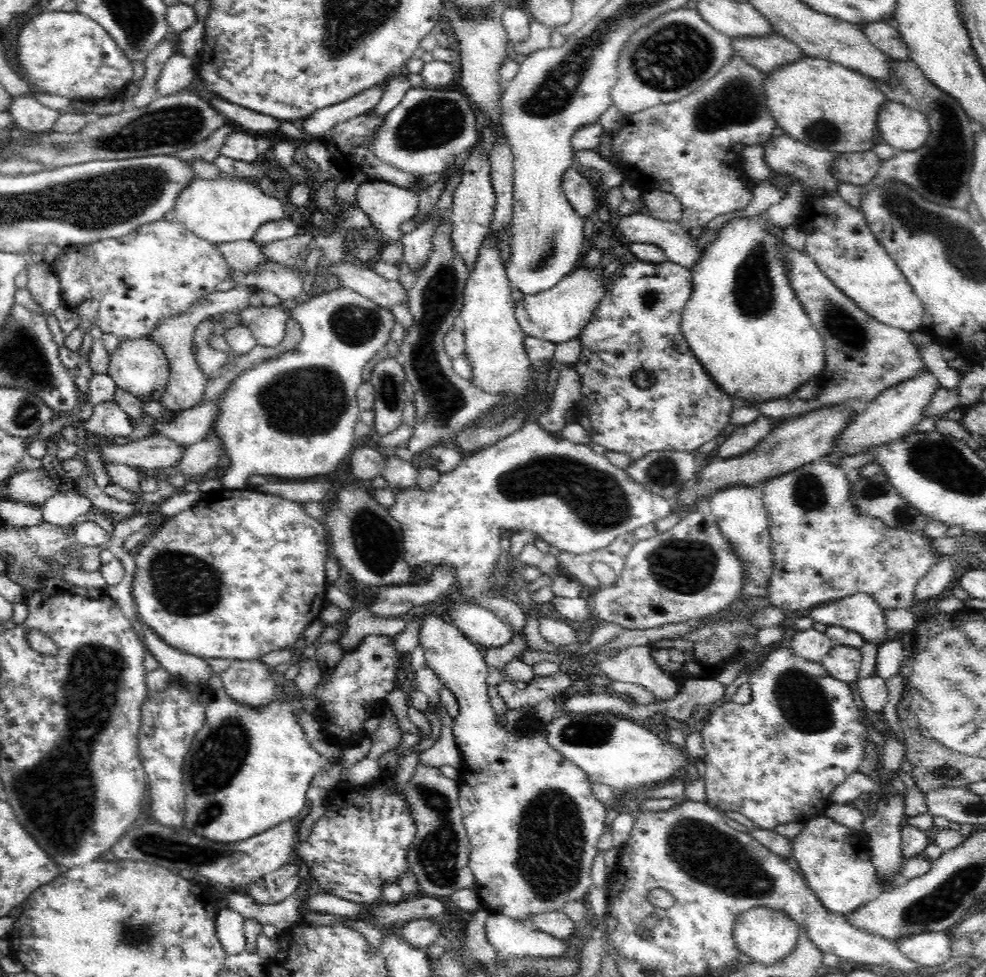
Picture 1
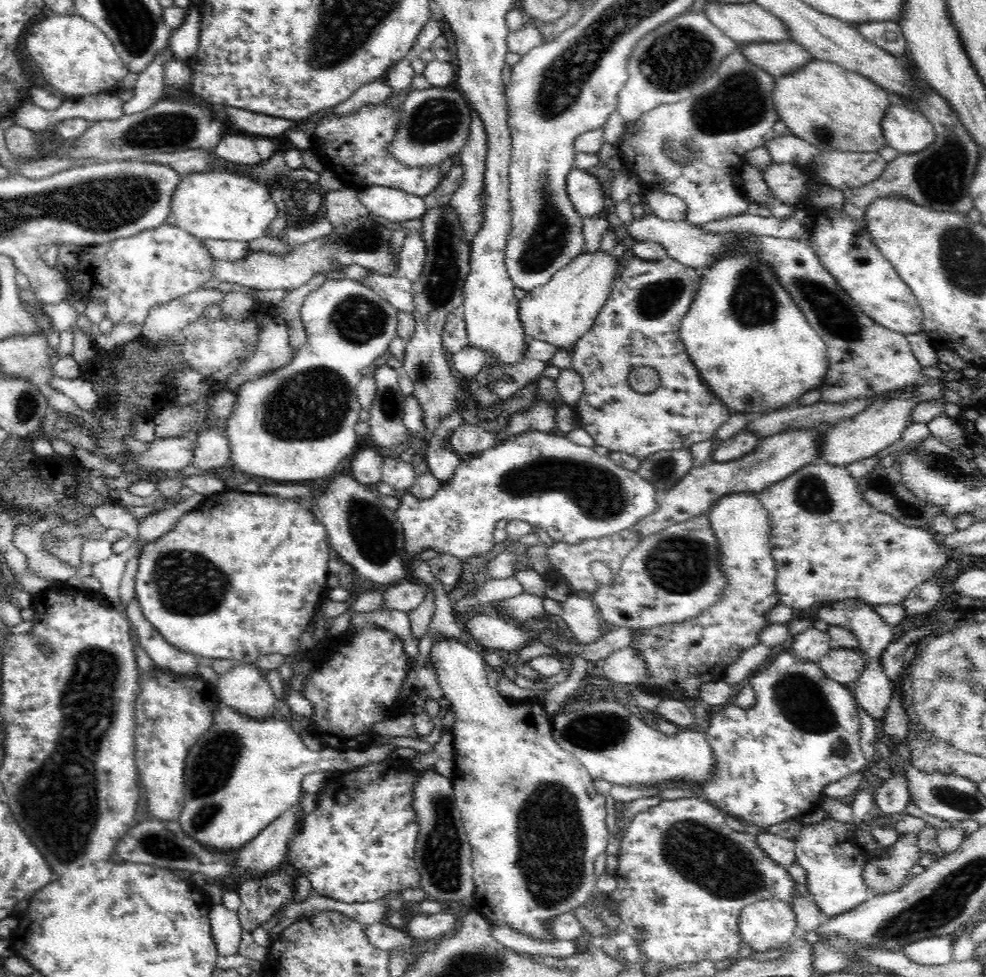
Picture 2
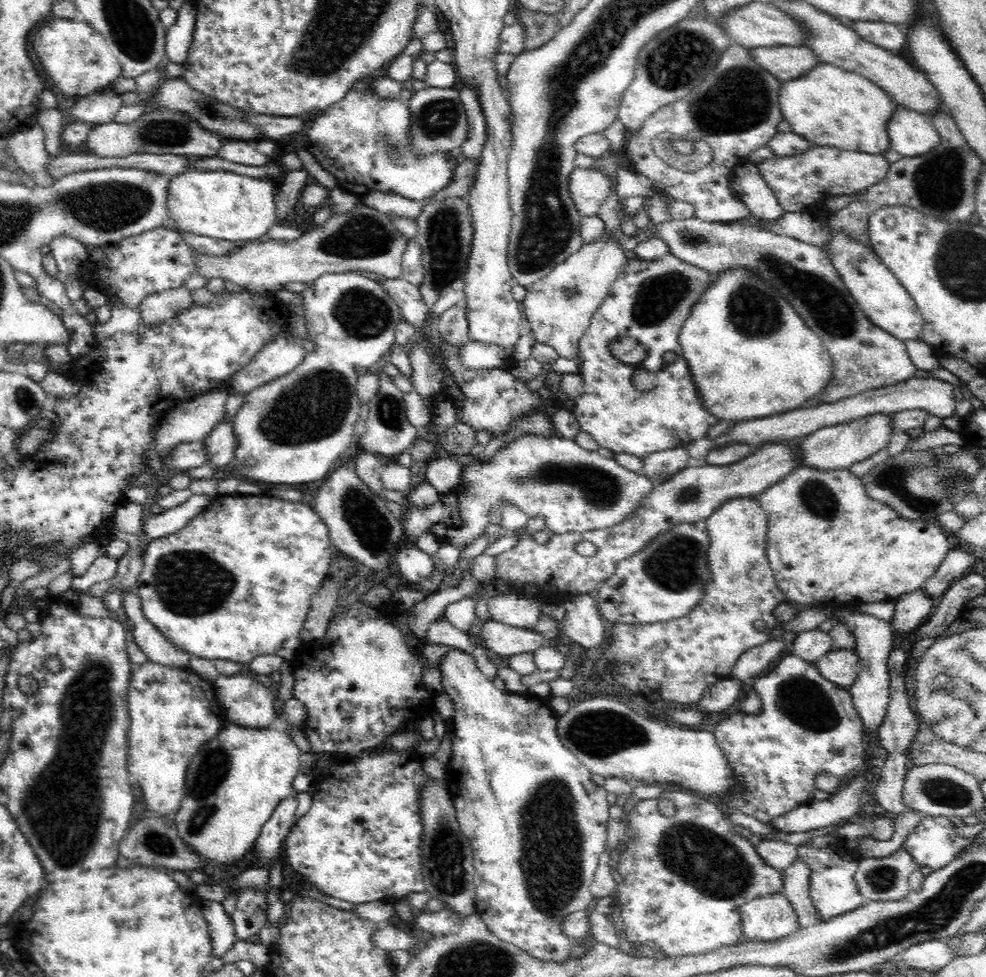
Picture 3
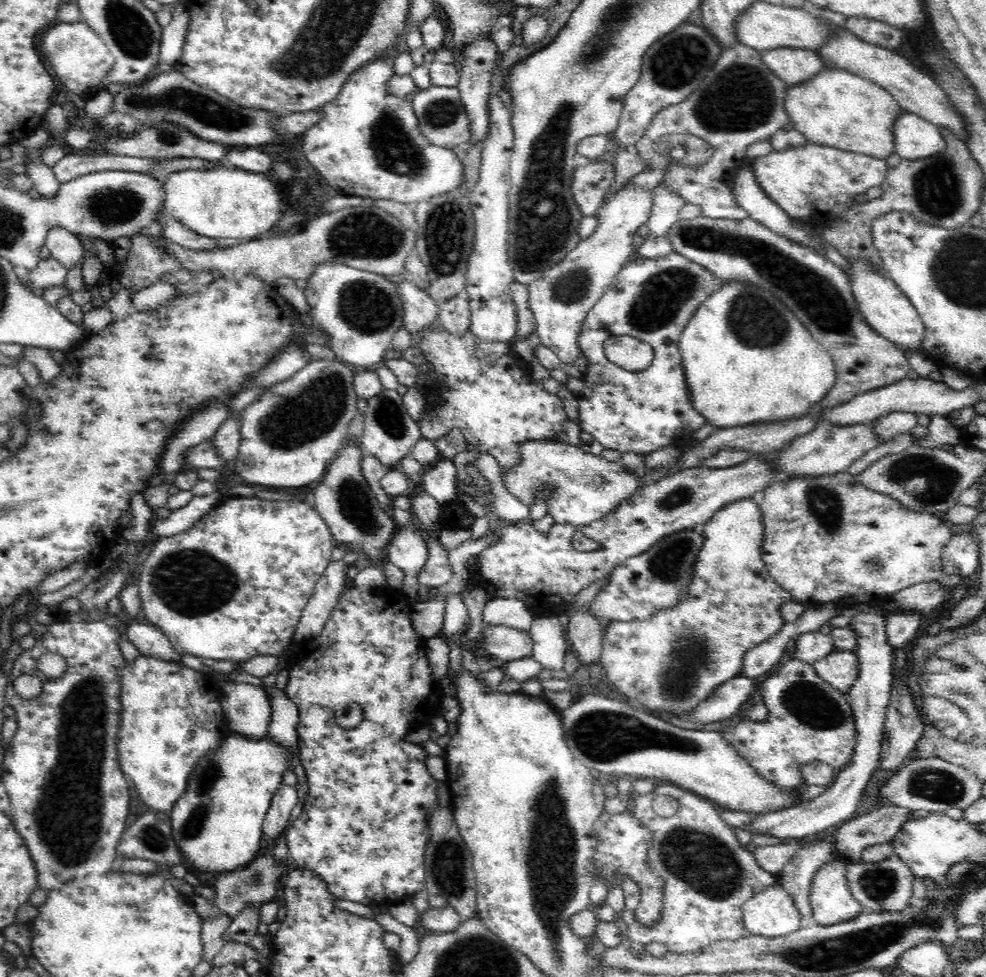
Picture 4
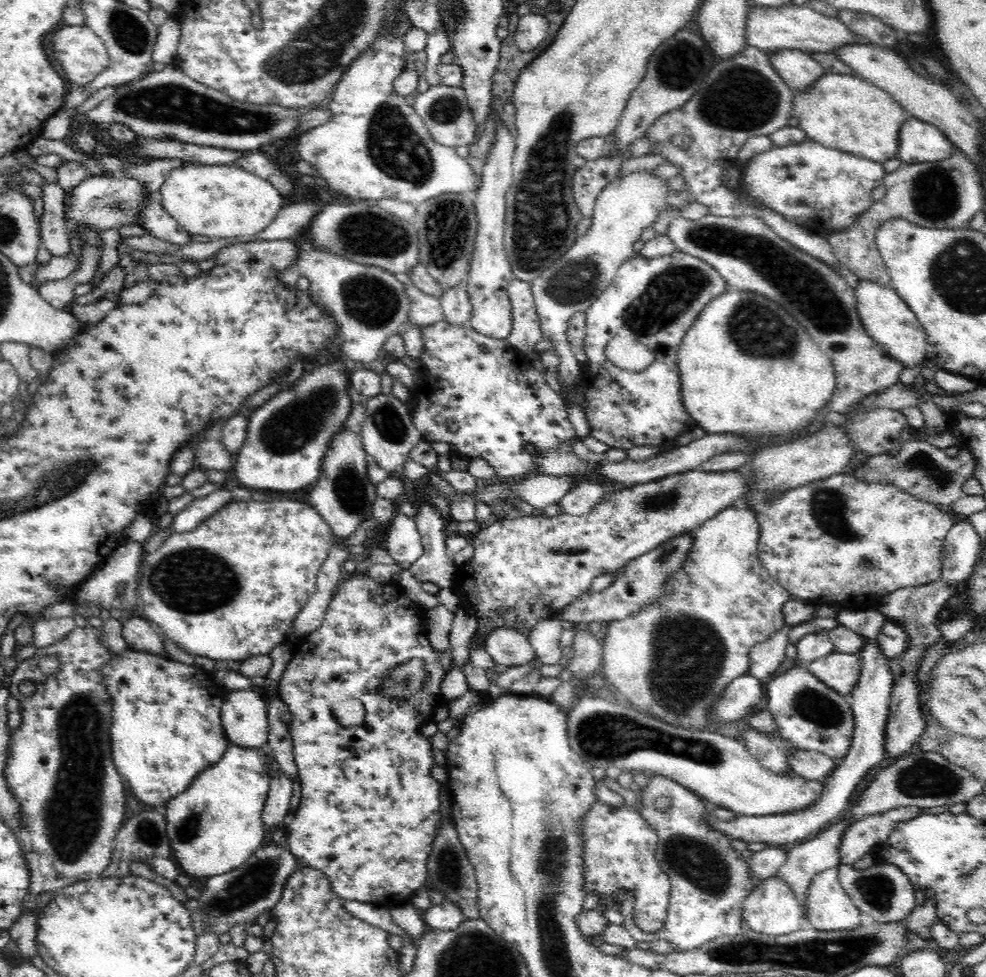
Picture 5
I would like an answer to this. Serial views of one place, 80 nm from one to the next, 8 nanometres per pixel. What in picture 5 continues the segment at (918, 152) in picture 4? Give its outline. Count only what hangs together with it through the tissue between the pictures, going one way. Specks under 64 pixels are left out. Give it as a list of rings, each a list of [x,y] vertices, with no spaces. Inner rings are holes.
[[[914,116],[907,118],[899,130],[899,156],[902,163],[916,164],[950,158],[951,140],[936,126]]]

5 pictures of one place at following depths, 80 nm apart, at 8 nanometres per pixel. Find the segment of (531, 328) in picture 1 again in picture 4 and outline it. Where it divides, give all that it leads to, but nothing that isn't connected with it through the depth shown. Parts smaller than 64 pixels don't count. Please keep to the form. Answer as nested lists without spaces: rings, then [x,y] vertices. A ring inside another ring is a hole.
[[[622,186],[616,194],[605,197],[596,214],[599,218],[596,232],[590,238],[580,240],[574,250],[528,285],[528,304],[534,315],[535,334],[542,345],[556,352],[561,362],[573,363],[580,356],[578,338],[588,311],[608,290],[622,267],[635,257],[632,236],[639,226],[648,224],[653,205],[651,192],[637,186]]]

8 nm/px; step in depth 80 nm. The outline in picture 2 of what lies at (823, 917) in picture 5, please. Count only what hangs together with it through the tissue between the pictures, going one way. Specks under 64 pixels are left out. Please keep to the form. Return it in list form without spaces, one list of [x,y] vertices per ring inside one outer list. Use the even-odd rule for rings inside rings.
[[[828,819],[813,825],[804,825],[795,839],[795,862],[805,870],[805,879],[809,893],[820,911],[828,917],[838,917],[856,909],[877,894],[870,891],[862,870],[870,859],[862,846],[848,835],[844,823]]]

